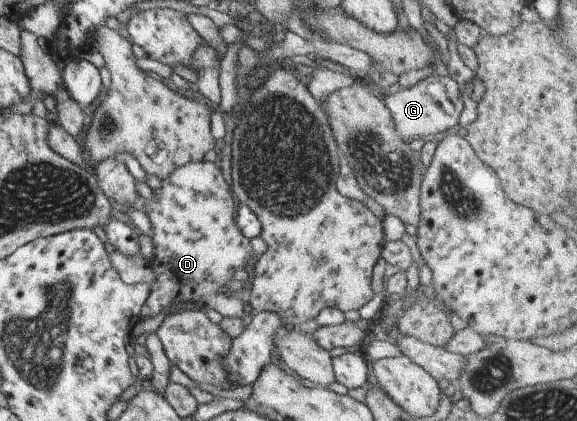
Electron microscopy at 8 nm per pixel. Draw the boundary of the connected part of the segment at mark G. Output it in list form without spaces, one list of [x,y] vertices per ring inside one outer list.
[[[435,67],[421,81],[405,89],[393,88],[380,91],[386,108],[392,117],[395,133],[404,141],[417,137],[428,138],[435,134],[454,131],[458,128],[460,113],[462,112],[462,97],[456,81],[449,75],[438,75]]]

